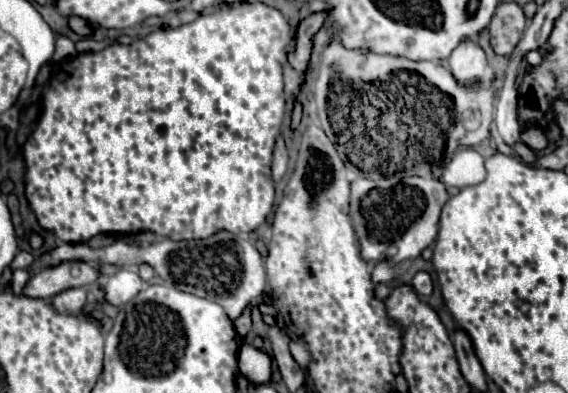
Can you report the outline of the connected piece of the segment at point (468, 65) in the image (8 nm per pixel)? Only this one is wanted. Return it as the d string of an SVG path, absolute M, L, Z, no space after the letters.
M474 39L462 41L448 59L448 67L460 85L476 85L486 71L486 55Z

